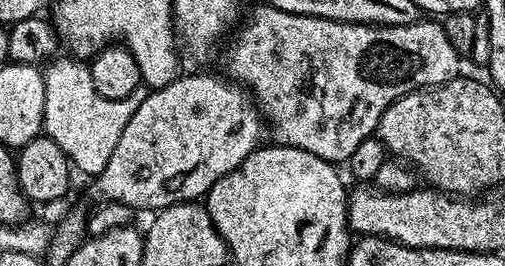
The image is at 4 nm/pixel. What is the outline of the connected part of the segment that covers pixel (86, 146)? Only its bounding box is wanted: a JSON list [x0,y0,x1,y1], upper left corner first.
[44,55,147,175]

